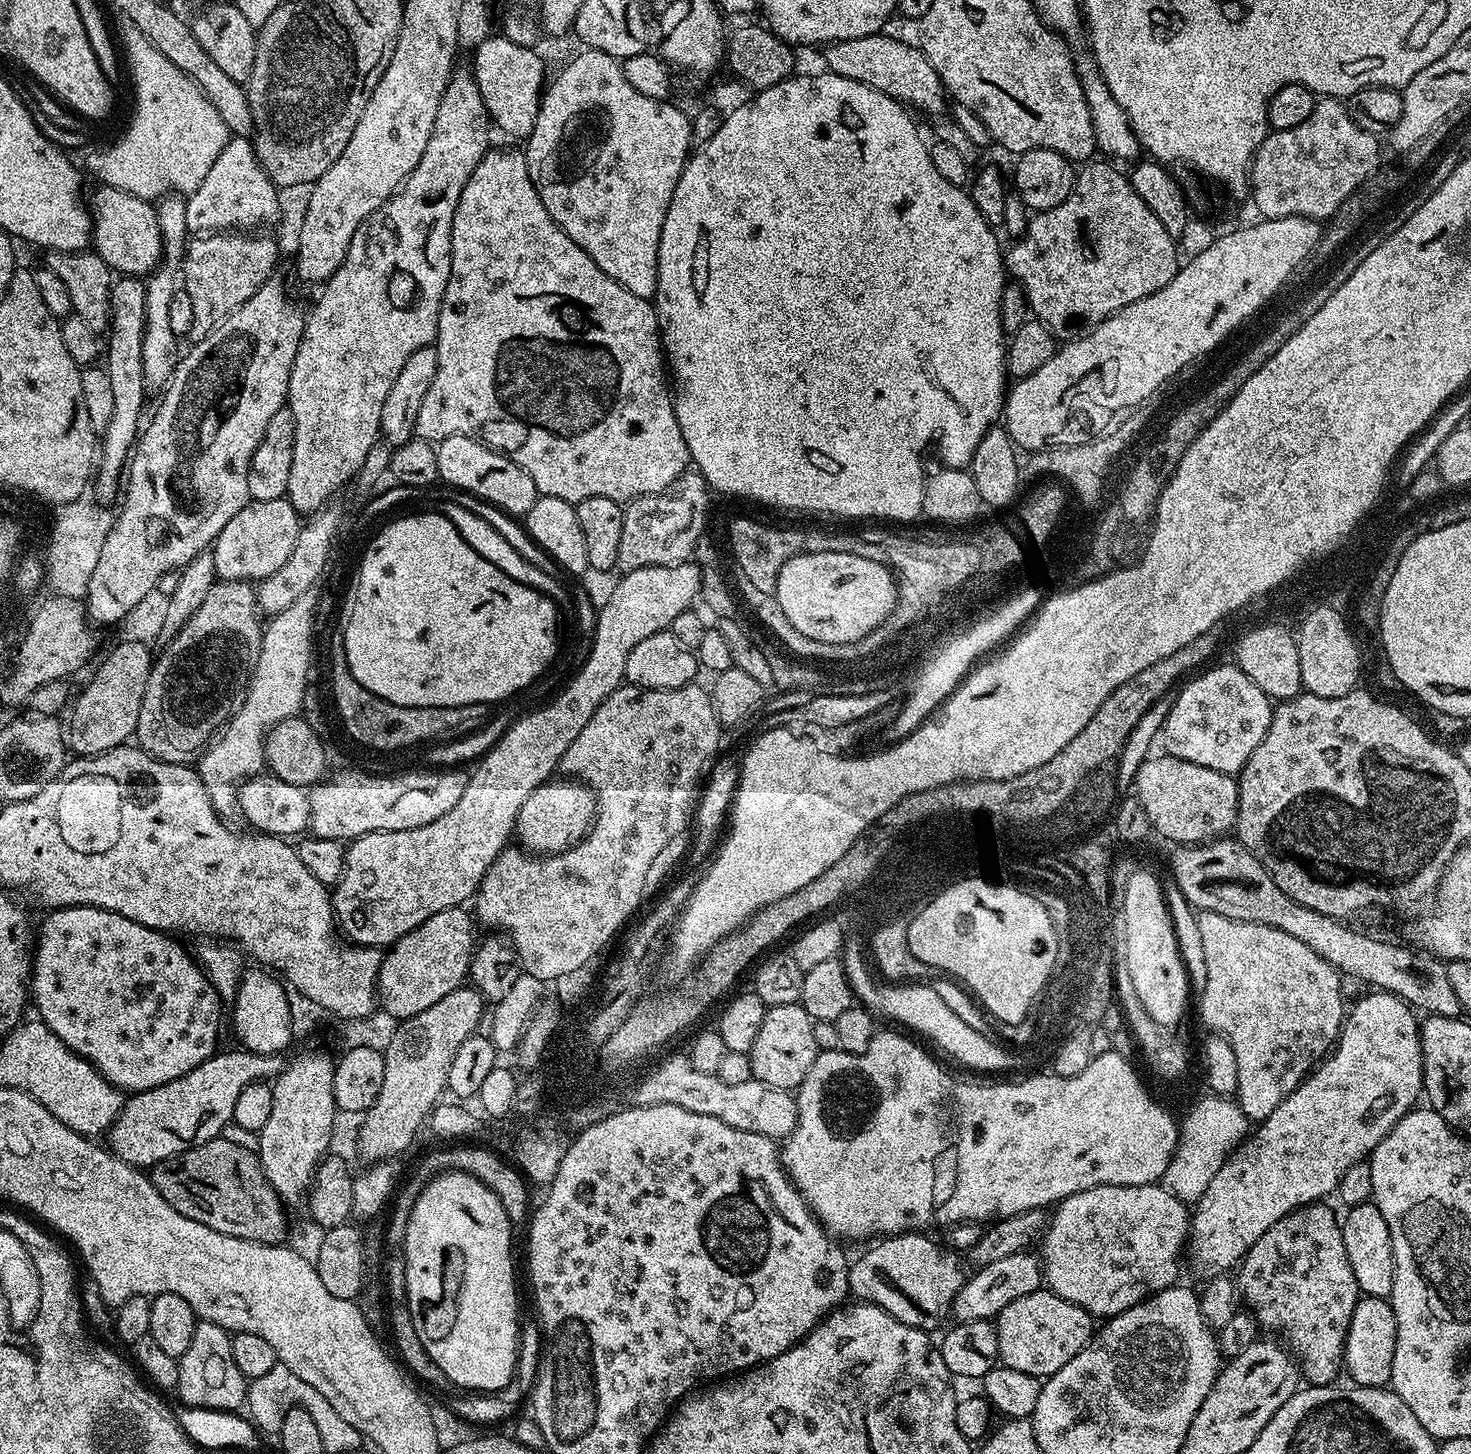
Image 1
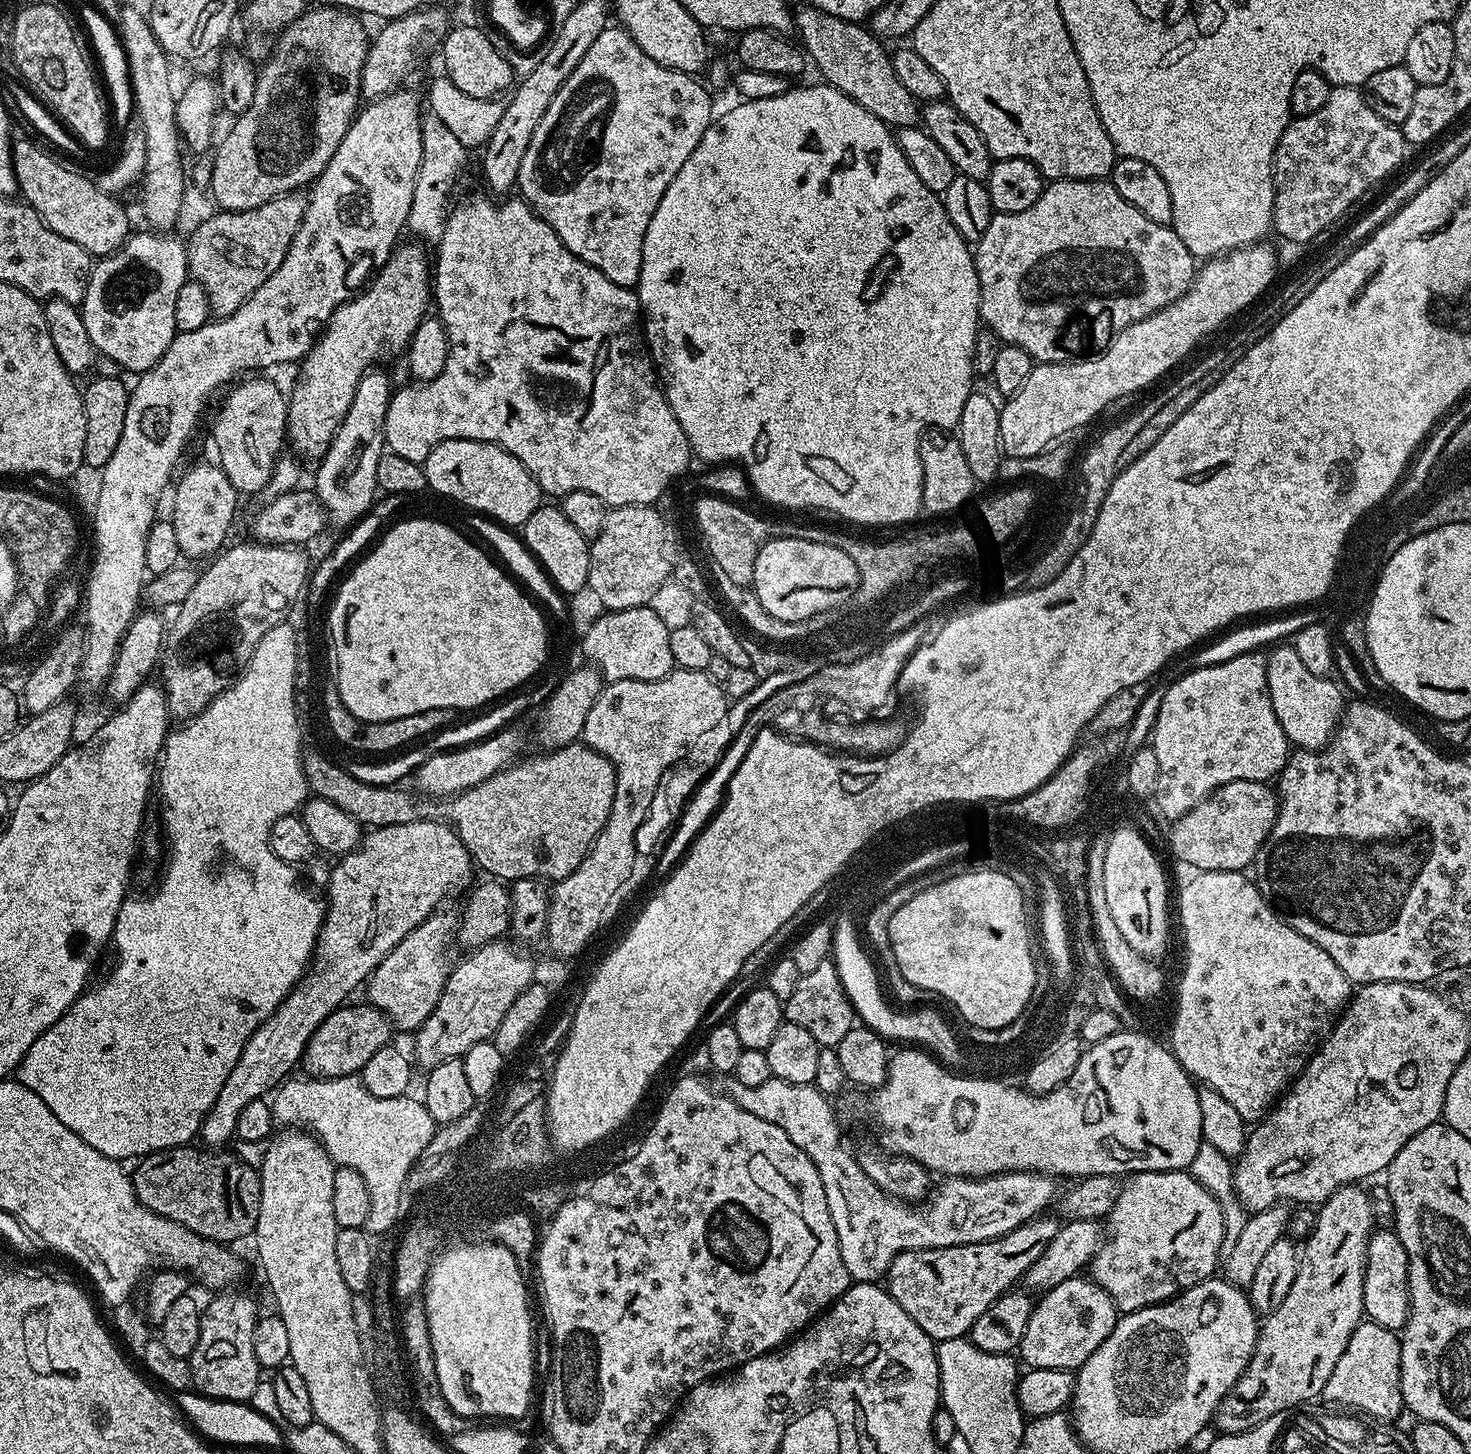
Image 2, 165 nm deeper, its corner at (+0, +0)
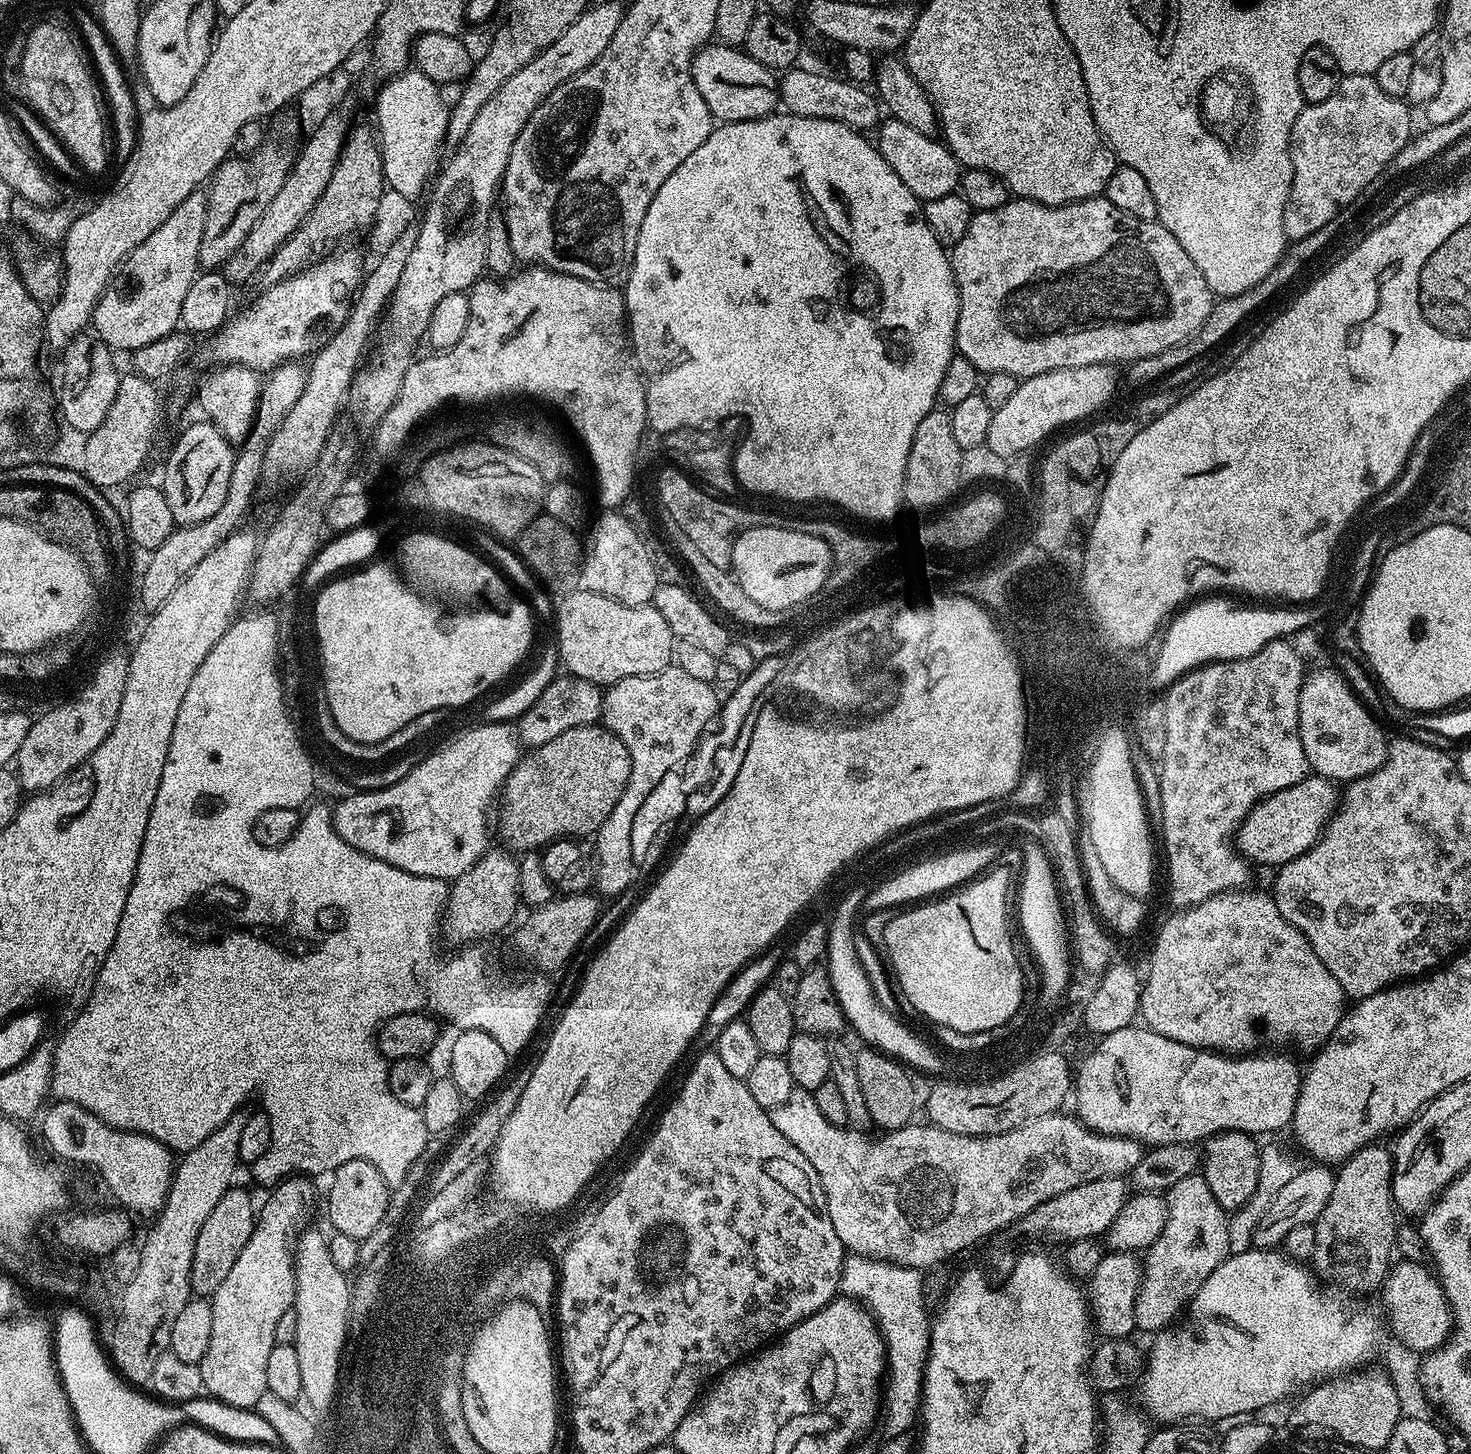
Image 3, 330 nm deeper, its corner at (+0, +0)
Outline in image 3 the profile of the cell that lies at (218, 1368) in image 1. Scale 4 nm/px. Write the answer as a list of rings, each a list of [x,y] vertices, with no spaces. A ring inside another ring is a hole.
[[[293,1175],[267,1193],[268,1201],[259,1205],[256,1225],[246,1246],[242,1246],[242,1254],[238,1254],[238,1262],[234,1262],[222,1286],[218,1286],[218,1290],[210,1297],[214,1322],[210,1329],[210,1346],[206,1346],[206,1354],[199,1362],[202,1382],[204,1392],[209,1397],[232,1407],[255,1409],[258,1398],[267,1392],[266,1362],[270,1359],[270,1350],[277,1343],[278,1318],[292,1310],[292,1302],[296,1297],[296,1262],[292,1243],[297,1239],[298,1230],[307,1225],[304,1223],[316,1204],[316,1192],[312,1189],[313,1181],[307,1175]]]

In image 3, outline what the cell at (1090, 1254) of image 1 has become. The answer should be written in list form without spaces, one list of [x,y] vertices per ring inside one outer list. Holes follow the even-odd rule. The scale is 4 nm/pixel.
[[[1203,1175],[1175,1183],[1166,1194],[1166,1203],[1166,1226],[1142,1256],[1140,1289],[1134,1302],[1134,1322],[1141,1333],[1155,1334],[1169,1327],[1192,1303],[1202,1282],[1230,1255],[1229,1213],[1211,1194]]]

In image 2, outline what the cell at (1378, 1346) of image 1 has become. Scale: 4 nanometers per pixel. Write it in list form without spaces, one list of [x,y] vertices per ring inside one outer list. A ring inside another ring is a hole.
[[[1365,1319],[1354,1334],[1350,1334],[1350,1342],[1346,1342],[1346,1350],[1342,1350],[1342,1358],[1338,1358],[1338,1366],[1334,1366],[1330,1382],[1326,1382],[1323,1399],[1328,1399],[1329,1405],[1363,1414],[1375,1421],[1396,1422],[1400,1412],[1405,1411],[1400,1385],[1401,1362],[1399,1335]]]

